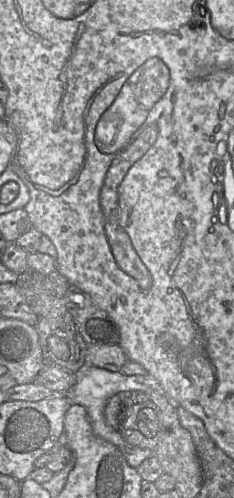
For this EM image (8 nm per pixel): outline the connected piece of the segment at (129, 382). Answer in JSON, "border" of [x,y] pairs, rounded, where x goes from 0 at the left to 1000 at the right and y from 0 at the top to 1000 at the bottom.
{"border":[[[355,733],[321,753],[325,767],[291,785],[291,799],[303,803],[308,811],[333,811],[363,819],[402,871],[487,892],[526,912],[543,930],[573,942],[581,942],[624,920],[654,916],[658,902],[620,902],[547,892],[521,880],[509,865],[479,861],[453,851],[440,831],[440,815],[453,801],[517,787],[573,785],[585,789],[615,789],[628,803],[650,805],[654,797],[628,785],[632,777],[607,769],[607,755],[538,755],[509,747],[474,747],[410,737],[376,739],[363,733]]]}

